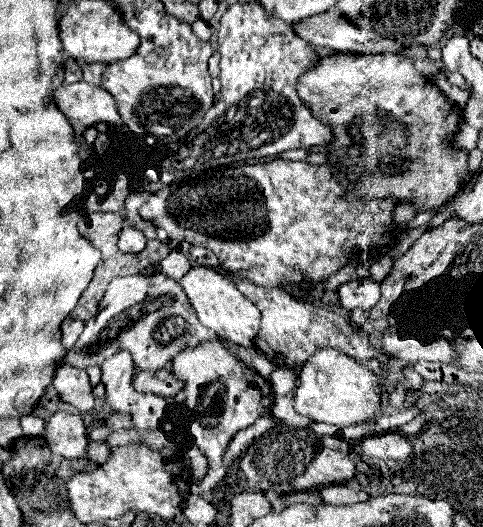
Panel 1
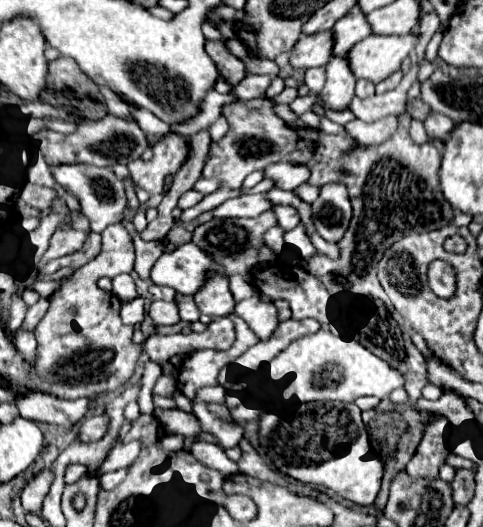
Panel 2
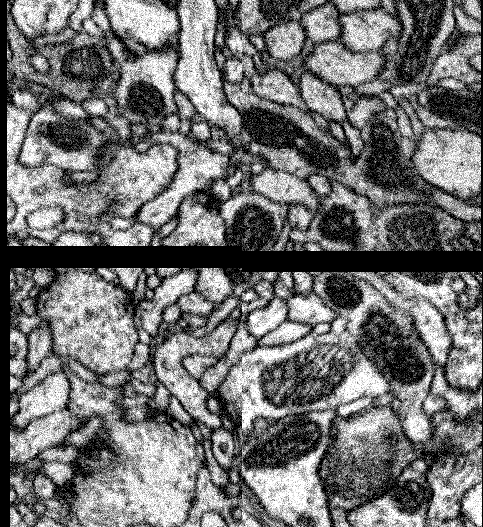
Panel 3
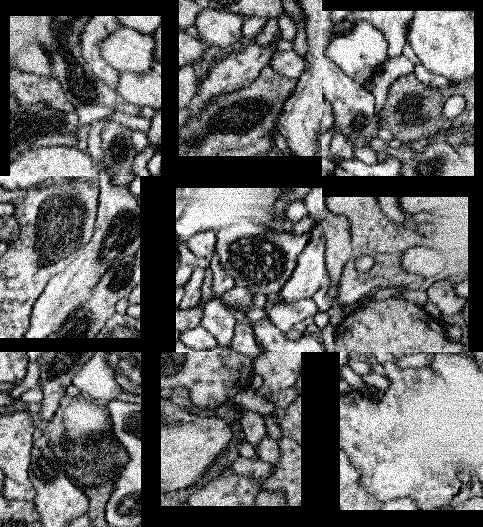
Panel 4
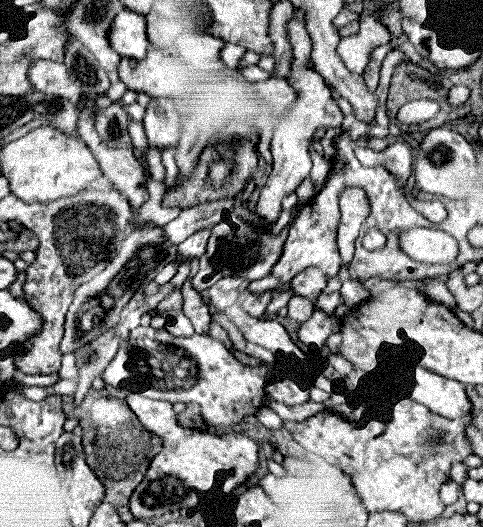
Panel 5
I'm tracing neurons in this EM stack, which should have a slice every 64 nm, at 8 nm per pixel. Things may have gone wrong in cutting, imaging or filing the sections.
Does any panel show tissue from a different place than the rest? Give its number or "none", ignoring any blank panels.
1

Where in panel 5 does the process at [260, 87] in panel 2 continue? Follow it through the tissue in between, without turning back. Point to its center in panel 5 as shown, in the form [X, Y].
[276, 94]

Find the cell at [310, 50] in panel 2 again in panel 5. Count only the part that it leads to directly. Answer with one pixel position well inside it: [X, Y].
[201, 52]

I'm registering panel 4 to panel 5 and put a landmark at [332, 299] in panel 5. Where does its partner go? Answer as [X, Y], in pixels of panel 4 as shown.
[328, 319]

